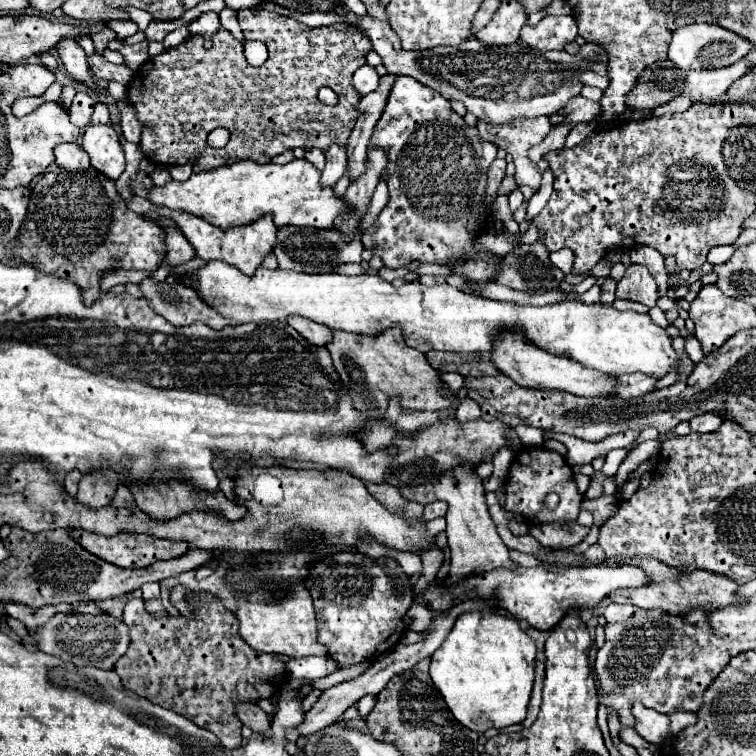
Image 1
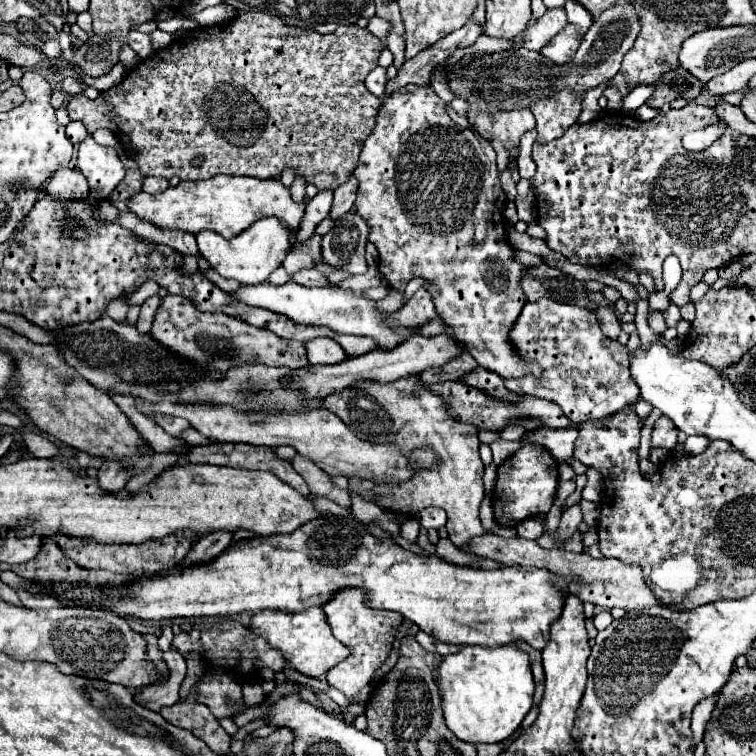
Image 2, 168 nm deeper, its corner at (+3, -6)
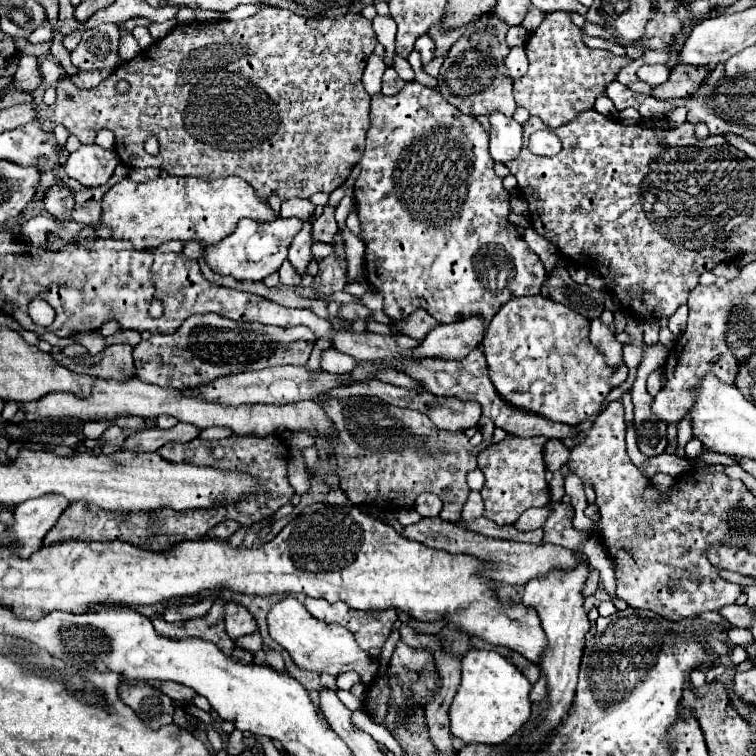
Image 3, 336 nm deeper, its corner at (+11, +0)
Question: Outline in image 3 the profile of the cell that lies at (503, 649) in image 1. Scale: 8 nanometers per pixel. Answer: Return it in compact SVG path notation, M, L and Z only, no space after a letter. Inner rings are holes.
M469 649L461 657L461 685L449 705L451 735L465 743L505 743L531 715L531 683L503 655L487 649Z

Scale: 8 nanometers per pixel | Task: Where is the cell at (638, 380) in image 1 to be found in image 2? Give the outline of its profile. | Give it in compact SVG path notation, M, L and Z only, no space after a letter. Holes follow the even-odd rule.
M549 299L525 303L509 333L509 343L521 359L537 361L543 373L541 377L505 381L505 387L517 395L525 393L553 401L561 407L563 415L577 425L589 419L605 419L639 399L637 383L629 370L627 347L619 341L609 341L601 333L595 313L587 309Z

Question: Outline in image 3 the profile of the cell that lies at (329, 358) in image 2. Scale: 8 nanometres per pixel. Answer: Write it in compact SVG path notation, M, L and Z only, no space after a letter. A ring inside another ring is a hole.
M335 347L325 349L321 353L321 369L325 369L325 371L333 371L333 373L337 373L337 371L351 371L355 365L357 365L357 361L353 357L337 351Z

